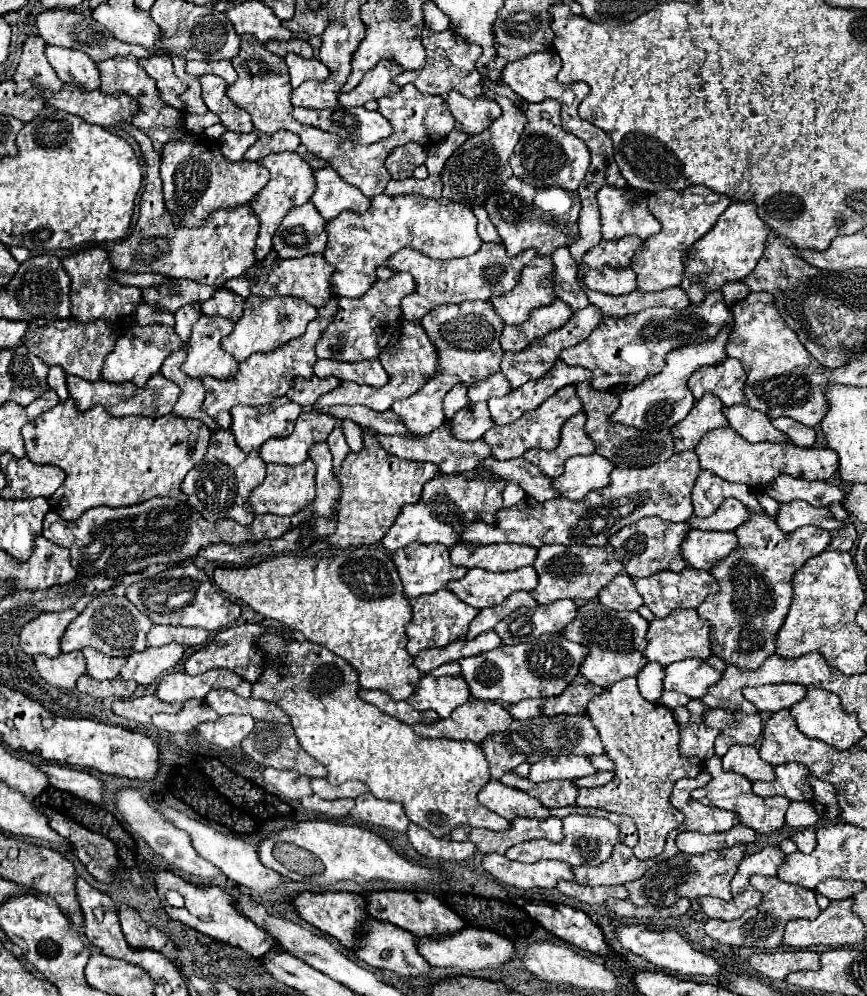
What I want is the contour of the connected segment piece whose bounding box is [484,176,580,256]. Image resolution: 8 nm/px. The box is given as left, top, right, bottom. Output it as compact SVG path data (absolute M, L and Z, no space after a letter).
M512 176L498 194L490 196L486 200L486 212L490 216L490 222L496 226L502 244L506 246L508 256L516 256L528 248L536 250L538 256L550 256L556 248L562 246L570 246L576 240L576 224L578 224L578 210L580 210L580 198L578 194L574 194L574 204L570 206L568 212L564 214L548 214L542 212L536 202L536 188L528 186L524 180Z

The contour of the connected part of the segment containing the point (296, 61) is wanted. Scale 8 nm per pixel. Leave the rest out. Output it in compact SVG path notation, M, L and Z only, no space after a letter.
M288 54L284 60L286 60L286 64L288 64L290 80L292 80L292 86L294 86L294 88L298 88L298 86L300 86L302 82L306 82L306 80L326 80L326 78L330 76L330 70L328 70L322 62L318 62L318 60L314 60L314 58L306 60L306 58L302 58L302 56Z

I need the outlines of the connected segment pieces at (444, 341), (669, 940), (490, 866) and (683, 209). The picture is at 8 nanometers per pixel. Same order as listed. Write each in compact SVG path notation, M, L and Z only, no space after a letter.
M462 302L462 304L444 304L434 308L422 318L420 324L424 326L424 330L428 332L430 340L438 350L438 374L430 378L416 394L394 402L392 410L404 422L408 432L430 434L446 420L442 410L442 400L450 388L454 388L456 384L470 386L500 370L500 360L504 356L504 350L498 338L502 334L504 320L496 314L496 310L492 310L490 302Z
M620 926L616 928L616 938L618 942L630 950L632 954L644 956L648 962L652 962L656 968L676 974L676 976L718 976L718 962L698 950L694 950L678 932L664 930L664 932L652 932L646 930L644 926Z
M486 854L482 860L482 866L486 872L490 872L494 878L514 886L514 888L556 888L558 880L574 880L572 874L572 866L568 866L568 862L560 862L560 860L540 860L534 864L520 864L514 860L508 860L502 854Z
M688 186L684 192L660 190L648 196L648 210L662 222L662 230L656 236L644 240L640 254L632 260L632 270L638 274L638 290L656 292L678 286L684 276L684 252L700 240L712 226L718 216L730 206L730 198L718 192L712 192L706 186Z

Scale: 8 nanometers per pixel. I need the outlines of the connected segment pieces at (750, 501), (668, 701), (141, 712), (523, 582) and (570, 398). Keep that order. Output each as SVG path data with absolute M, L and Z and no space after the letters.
M702 470L696 486L692 490L692 502L694 502L694 514L704 518L704 516L712 516L716 512L716 508L720 508L720 504L728 498L734 496L738 500L742 500L742 504L748 506L748 510L754 512L764 512L764 508L760 506L758 498L752 494L752 490L744 484L730 484L726 480L722 480L720 476L712 474L710 470Z
M664 691L658 702L673 710L679 706L686 706L690 700L691 698L685 694L672 691Z
M148 694L148 696L142 696L142 698L130 698L130 700L114 700L112 702L112 710L126 718L126 720L134 720L134 722L140 722L140 724L148 724L152 720L154 714L158 712L168 712L168 714L174 714L174 712L180 712L184 704L170 704L170 702L162 702L160 698L156 698L154 694Z
M532 566L512 570L512 572L486 572L482 568L472 568L462 580L448 584L466 604L482 610L504 602L516 590L534 590L538 586L538 574Z
M564 386L560 390L560 394L554 394L552 398L548 398L540 408L530 410L528 414L524 414L520 420L508 424L508 426L494 426L484 434L486 444L490 444L492 448L492 456L498 460L510 460L510 458L518 458L522 456L526 450L530 448L540 448L540 450L552 450L558 446L560 442L560 430L564 426L564 422L578 414L582 410L582 402L576 394L576 386Z

